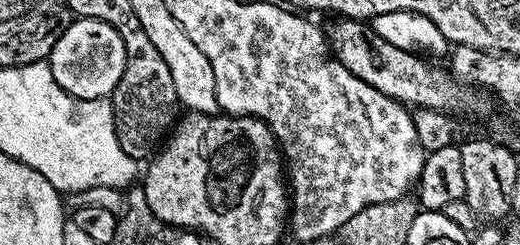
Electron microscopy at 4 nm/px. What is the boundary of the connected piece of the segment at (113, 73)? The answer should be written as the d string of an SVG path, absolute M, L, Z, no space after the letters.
M74 18L69 28L58 35L55 49L51 49L47 60L53 79L68 95L77 99L103 99L112 96L115 85L123 77L127 53L123 37L98 19Z

